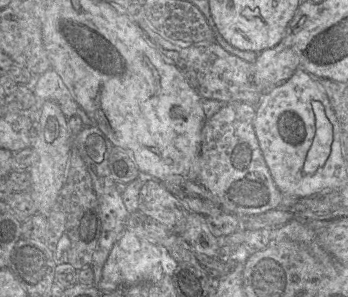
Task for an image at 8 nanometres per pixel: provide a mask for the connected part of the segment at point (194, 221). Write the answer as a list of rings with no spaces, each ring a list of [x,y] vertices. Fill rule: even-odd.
[[[190,213],[187,221],[187,229],[184,233],[177,233],[182,236],[194,249],[208,257],[217,257],[222,246],[222,238],[212,232],[206,216],[198,213]]]

